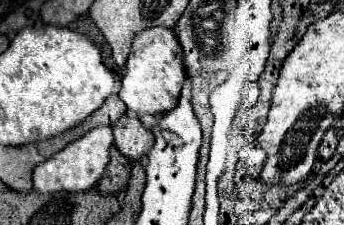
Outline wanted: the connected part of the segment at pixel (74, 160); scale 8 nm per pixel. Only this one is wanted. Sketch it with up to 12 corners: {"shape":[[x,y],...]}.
{"shape":[[93,129],[33,173],[37,193],[85,193],[113,145]]}

